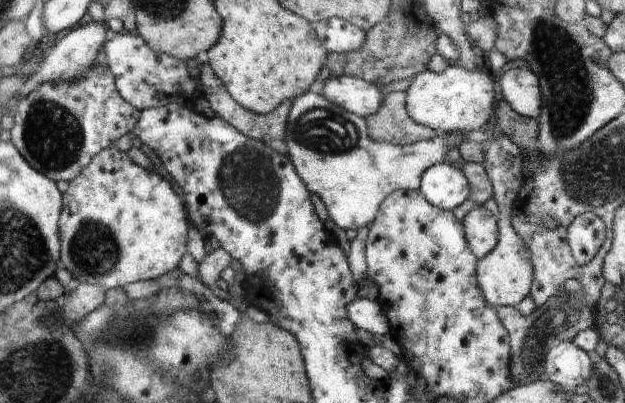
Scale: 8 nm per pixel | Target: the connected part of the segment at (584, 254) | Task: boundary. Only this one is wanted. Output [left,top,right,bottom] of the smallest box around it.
[569,212,606,265]

